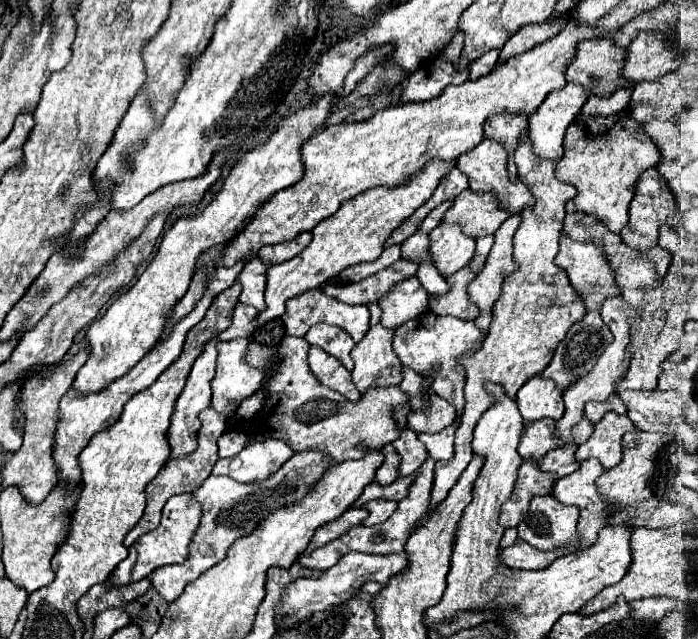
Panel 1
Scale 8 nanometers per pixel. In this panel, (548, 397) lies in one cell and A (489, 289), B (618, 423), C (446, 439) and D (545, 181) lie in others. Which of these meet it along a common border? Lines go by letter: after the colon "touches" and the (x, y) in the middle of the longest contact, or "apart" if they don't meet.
A: apart
B: apart
C: apart
D: touches (524, 384)

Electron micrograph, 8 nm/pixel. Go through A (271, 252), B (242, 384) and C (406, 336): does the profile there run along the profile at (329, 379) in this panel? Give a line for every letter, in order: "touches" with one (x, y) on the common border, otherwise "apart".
A: apart
B: apart
C: apart

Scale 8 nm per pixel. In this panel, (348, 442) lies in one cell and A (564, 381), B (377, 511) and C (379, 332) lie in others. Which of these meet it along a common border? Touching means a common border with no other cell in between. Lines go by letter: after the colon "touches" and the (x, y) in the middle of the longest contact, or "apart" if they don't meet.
A: apart
B: apart
C: touches (379, 386)

